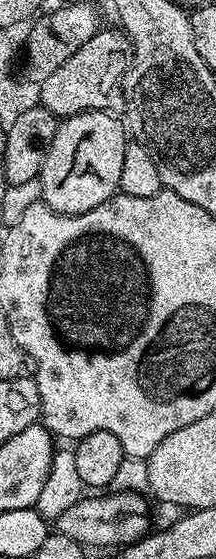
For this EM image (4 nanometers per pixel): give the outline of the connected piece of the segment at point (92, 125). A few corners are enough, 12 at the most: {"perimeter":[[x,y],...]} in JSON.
{"perimeter":[[111,111],[57,126],[38,180],[59,215],[119,192],[130,139]]}

